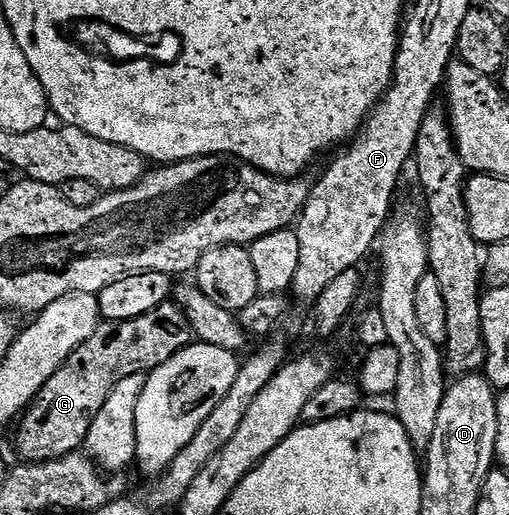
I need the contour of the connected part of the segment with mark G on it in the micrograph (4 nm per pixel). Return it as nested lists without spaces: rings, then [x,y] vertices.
[[[175,302],[164,303],[156,311],[142,313],[142,317],[134,317],[126,321],[104,321],[94,333],[94,337],[87,339],[74,353],[70,353],[68,360],[63,363],[58,373],[46,381],[39,395],[32,400],[30,406],[23,412],[20,425],[20,436],[16,439],[16,447],[20,450],[20,459],[26,463],[45,463],[54,461],[58,457],[75,455],[83,448],[84,439],[88,435],[90,425],[94,425],[94,417],[98,417],[98,409],[106,405],[106,397],[125,377],[144,375],[156,367],[161,367],[170,357],[178,354],[182,348],[193,342],[194,334],[184,315],[184,310],[177,307]]]

